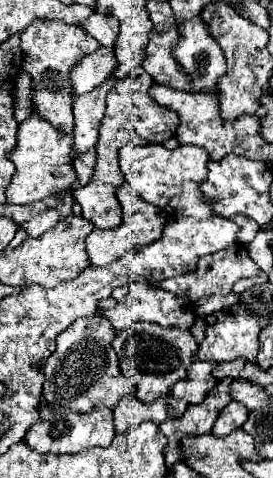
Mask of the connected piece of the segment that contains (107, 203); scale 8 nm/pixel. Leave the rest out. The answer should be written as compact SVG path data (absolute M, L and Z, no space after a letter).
M120 83L108 93L108 99L106 99L106 113L104 113L104 119L100 123L100 137L98 137L98 143L96 143L98 163L96 163L94 177L90 179L88 185L74 189L74 199L82 207L82 217L86 221L90 221L96 229L116 229L120 225L120 215L122 213L120 213L120 203L116 199L116 189L124 181L124 177L122 177L122 169L120 169L118 151L128 141L144 143L144 139L140 139L140 135L134 131L130 115L132 115L130 89L124 87L124 83Z

